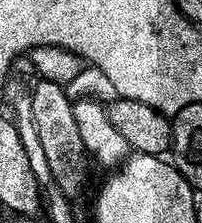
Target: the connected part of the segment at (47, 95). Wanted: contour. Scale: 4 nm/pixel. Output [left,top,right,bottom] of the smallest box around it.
[31,79,91,201]

